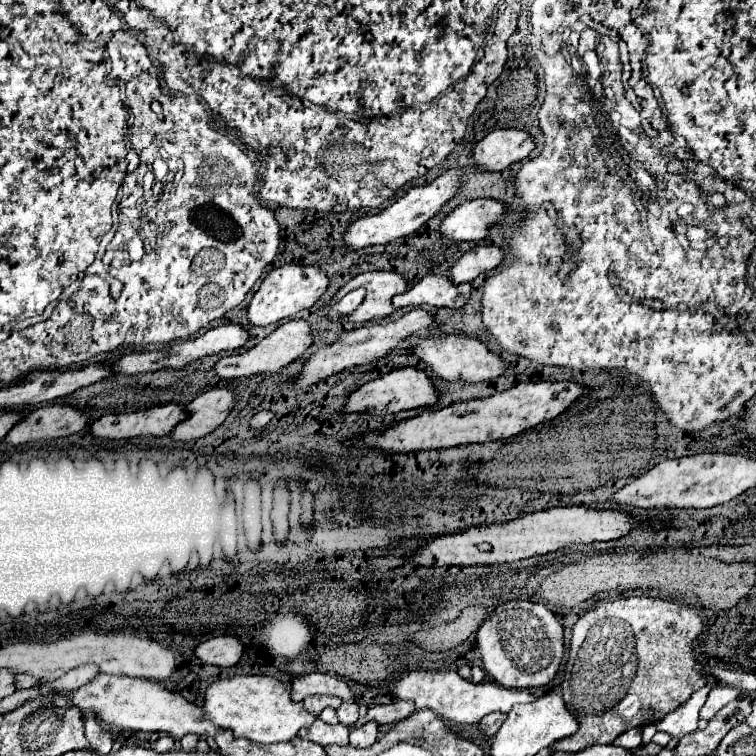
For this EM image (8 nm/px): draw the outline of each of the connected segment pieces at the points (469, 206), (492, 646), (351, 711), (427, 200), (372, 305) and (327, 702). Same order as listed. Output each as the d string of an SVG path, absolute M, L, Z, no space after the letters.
M494 199L464 201L448 213L440 225L440 237L452 241L480 241L488 229L500 221L504 205Z
M532 601L500 603L476 631L482 667L502 687L522 689L546 685L558 671L564 655L564 629L550 609Z
M342 703L342 705L338 707L338 719L340 719L344 725L352 727L352 725L358 721L358 705L356 705L356 703Z
M446 171L424 187L412 187L404 197L394 201L384 211L380 211L376 215L364 215L364 217L356 219L354 223L348 225L348 229L344 233L344 249L346 251L360 251L360 249L370 247L370 245L386 245L394 239L400 239L400 237L406 237L406 235L418 231L430 217L434 217L440 211L440 207L450 197L456 195L458 177L460 177L460 171Z
M370 271L370 273L360 273L356 277L352 277L344 287L338 289L338 293L324 305L320 307L320 311L324 313L324 317L330 317L330 309L352 289L356 287L364 287L366 289L366 297L364 301L358 305L358 309L354 309L352 313L346 315L348 321L354 323L362 323L362 321L370 321L374 317L388 317L392 315L394 307L390 303L390 299L396 293L402 293L408 285L406 279L400 277L398 273L392 271Z
M312 695L312 697L306 697L304 701L304 707L312 713L312 715L320 715L322 713L322 709L326 709L326 707L332 707L332 709L336 709L342 701L340 701L340 697L324 697L324 695Z

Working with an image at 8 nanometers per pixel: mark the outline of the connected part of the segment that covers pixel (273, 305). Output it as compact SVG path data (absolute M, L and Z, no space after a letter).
M282 265L278 269L272 269L264 277L264 281L260 283L258 291L254 293L248 305L248 323L260 327L278 323L280 319L288 319L300 313L302 309L312 307L322 297L326 287L328 287L328 277L312 265Z

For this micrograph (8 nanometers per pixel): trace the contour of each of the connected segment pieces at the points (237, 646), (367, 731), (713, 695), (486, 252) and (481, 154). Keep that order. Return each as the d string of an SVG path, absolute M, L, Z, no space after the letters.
M230 635L224 637L214 637L204 643L200 643L194 653L200 661L208 665L218 665L218 667L232 667L238 663L240 655L244 651L244 643L240 639L234 639Z
M368 721L360 727L350 729L350 745L352 747L370 747L376 741L376 735L378 735L378 723Z
M716 685L712 691L710 691L710 695L708 695L708 699L706 699L706 703L704 703L704 707L700 709L700 719L710 719L714 713L718 713L724 705L728 705L730 701L734 701L734 699L738 699L740 697L740 689L736 689L736 687L722 687L722 685Z
M478 245L466 251L460 259L456 259L450 267L448 279L452 283L470 283L484 271L494 269L502 261L502 251L494 245Z
M496 129L474 143L470 157L476 171L504 171L512 163L528 159L532 149L534 141L526 131Z

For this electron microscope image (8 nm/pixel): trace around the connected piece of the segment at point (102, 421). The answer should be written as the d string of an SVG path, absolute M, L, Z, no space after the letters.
M168 403L134 413L114 413L96 419L90 425L94 437L100 439L132 439L132 437L162 437L168 435L176 423L186 419L186 411L180 405Z

